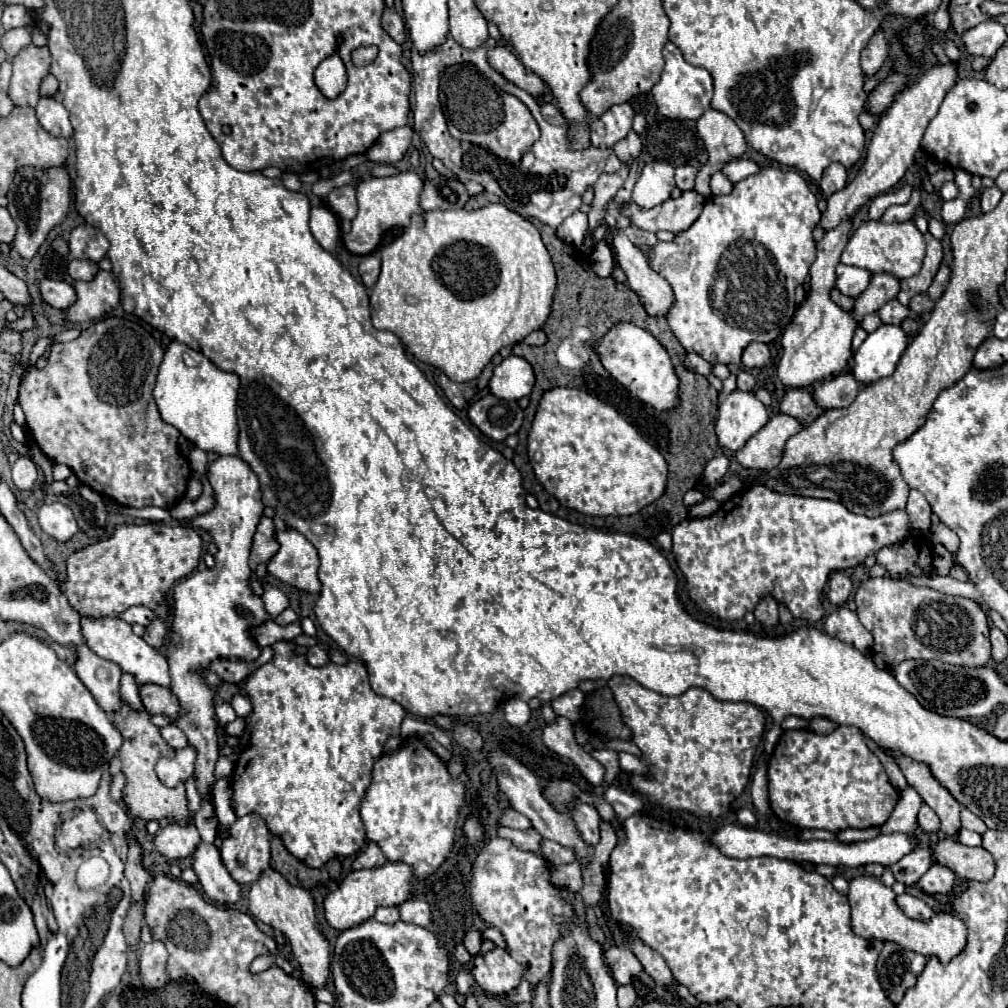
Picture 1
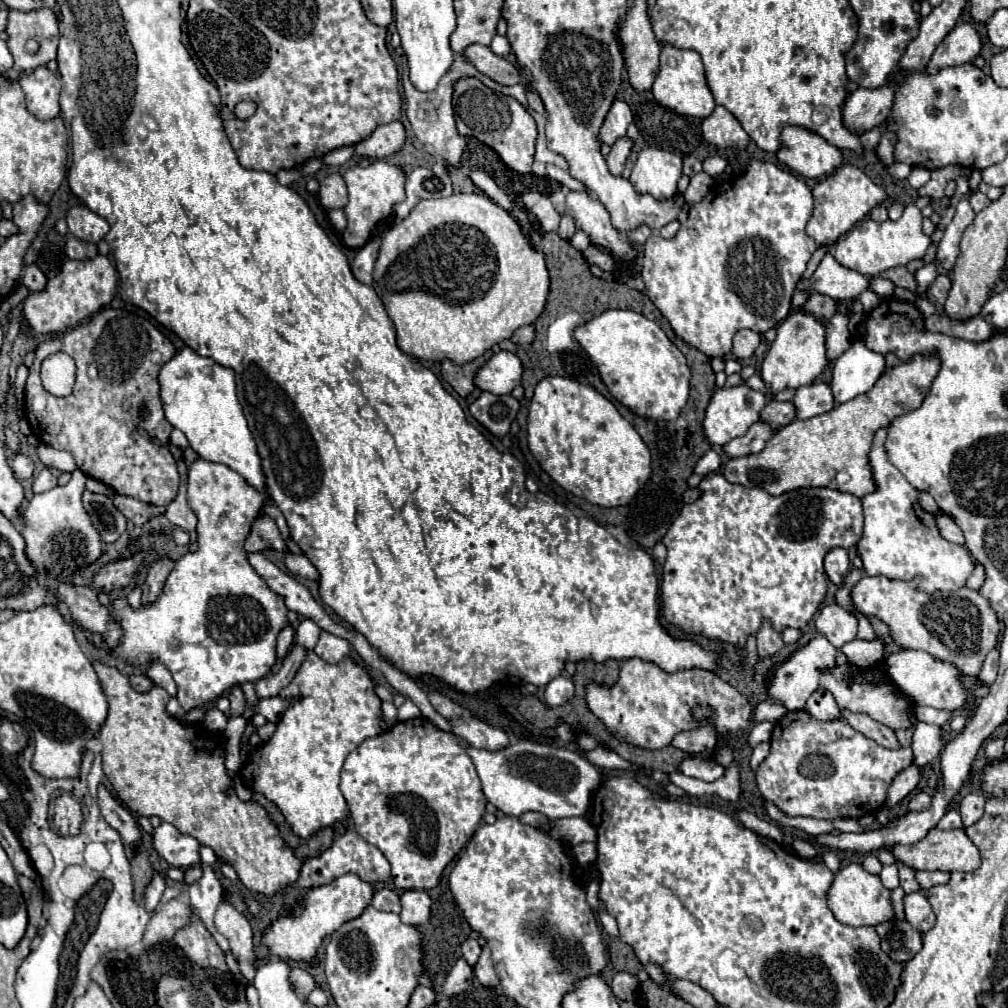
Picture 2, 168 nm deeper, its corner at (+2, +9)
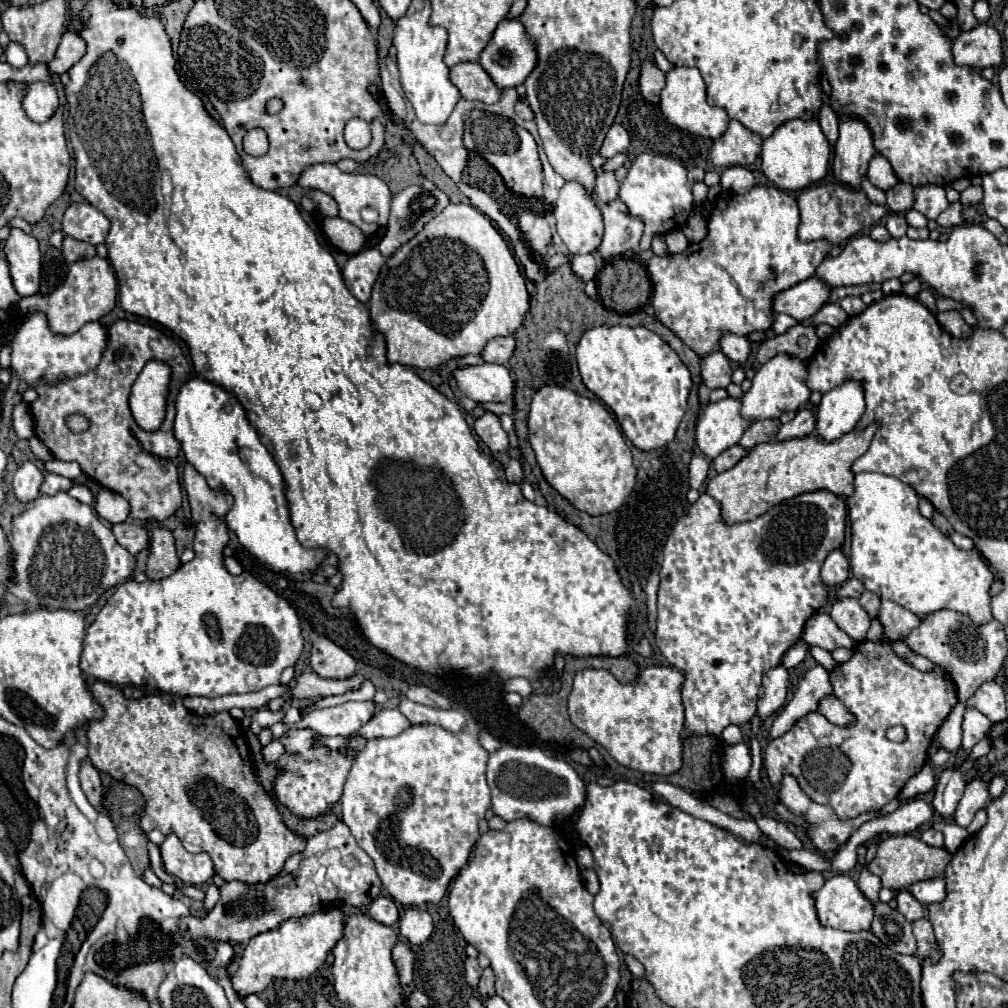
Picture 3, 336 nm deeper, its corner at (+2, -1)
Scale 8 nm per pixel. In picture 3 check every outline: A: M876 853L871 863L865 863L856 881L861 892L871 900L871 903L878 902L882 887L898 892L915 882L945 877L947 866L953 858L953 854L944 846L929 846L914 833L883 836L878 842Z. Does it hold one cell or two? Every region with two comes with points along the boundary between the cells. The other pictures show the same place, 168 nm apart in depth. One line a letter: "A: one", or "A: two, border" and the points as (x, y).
A: two, border (864, 866), (880, 879), (882, 886)

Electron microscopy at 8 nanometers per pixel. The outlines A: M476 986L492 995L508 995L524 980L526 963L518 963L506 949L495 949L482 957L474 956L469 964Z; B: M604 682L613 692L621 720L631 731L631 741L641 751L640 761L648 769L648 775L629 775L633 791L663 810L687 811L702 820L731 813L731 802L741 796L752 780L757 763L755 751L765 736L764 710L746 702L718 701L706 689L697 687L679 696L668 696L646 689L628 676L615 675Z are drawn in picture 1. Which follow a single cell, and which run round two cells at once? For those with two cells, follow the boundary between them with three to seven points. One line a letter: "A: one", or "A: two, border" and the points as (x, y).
A: one
B: one

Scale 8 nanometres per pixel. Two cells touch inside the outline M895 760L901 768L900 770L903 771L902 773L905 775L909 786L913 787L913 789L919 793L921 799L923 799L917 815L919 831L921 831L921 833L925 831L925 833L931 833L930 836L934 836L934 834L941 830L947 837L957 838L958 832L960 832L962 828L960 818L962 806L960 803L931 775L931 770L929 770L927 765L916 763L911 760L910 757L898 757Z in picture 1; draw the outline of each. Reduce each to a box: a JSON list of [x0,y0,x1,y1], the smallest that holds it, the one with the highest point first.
[[895,757,962,838],[917,802,940,836]]

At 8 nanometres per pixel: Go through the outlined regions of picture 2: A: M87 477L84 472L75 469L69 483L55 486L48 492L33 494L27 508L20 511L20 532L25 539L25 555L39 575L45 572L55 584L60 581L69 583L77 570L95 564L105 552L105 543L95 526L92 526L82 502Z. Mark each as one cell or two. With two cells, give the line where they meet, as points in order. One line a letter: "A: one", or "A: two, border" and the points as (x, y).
A: one

